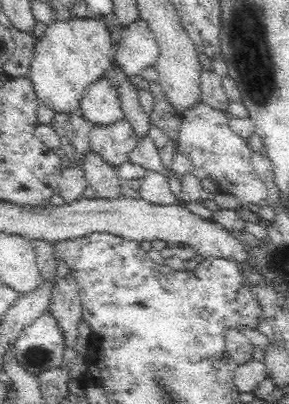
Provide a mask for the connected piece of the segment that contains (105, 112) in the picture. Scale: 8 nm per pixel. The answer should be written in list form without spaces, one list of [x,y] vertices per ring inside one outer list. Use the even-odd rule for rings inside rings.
[[[108,76],[95,81],[82,95],[79,112],[94,128],[113,125],[123,118],[118,94]]]

